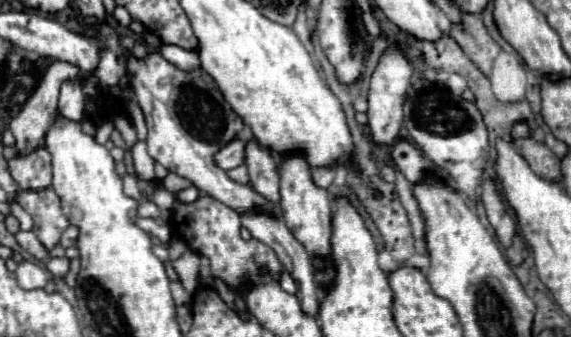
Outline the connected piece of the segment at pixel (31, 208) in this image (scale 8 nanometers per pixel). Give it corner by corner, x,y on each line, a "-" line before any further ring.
48,187
42,191
18,191
16,199
34,219
32,231
40,239
40,243
50,251
58,245
60,235
70,225
66,215
60,209
60,197

